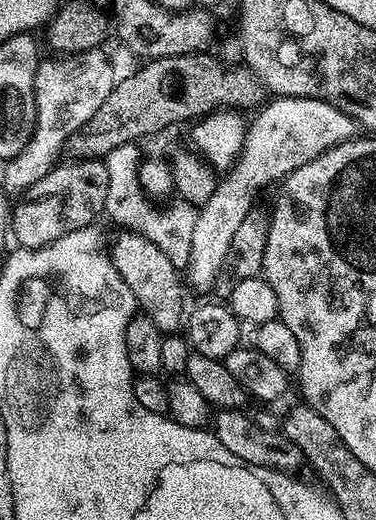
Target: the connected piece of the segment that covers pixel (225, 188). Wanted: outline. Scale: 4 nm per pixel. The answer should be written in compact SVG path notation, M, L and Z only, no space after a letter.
M276 96L274 99L268 100L267 104L254 114L254 117L255 122L252 120L247 129L247 141L243 144L243 154L239 156L238 161L230 170L229 176L231 178L228 181L216 184L213 195L209 195L209 199L204 205L198 206L196 223L194 224L192 255L185 271L185 277L190 288L191 285L195 289L211 289L214 287L219 272L224 272L227 264L233 235L237 231L237 227L241 227L245 215L252 212L254 205L251 204L255 201L255 192L258 189L282 182L283 178L289 176L293 171L313 163L313 159L325 155L325 151L352 140L356 136L355 129L357 130L357 123L348 113L325 103L321 99L309 99L308 97Z

